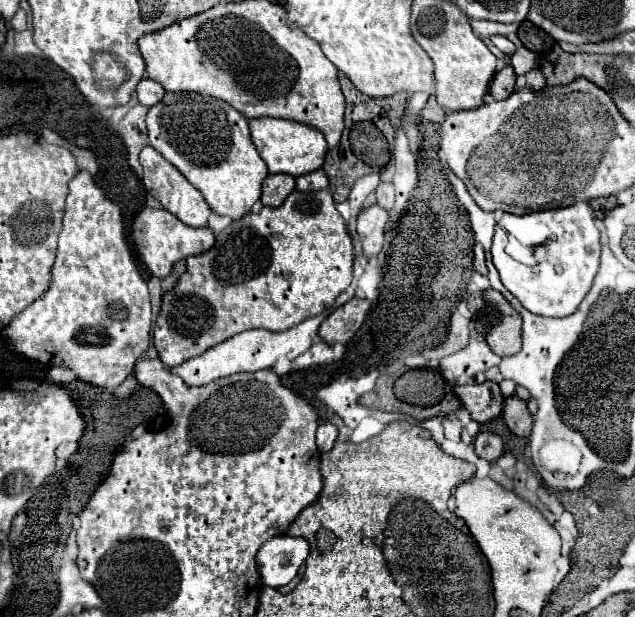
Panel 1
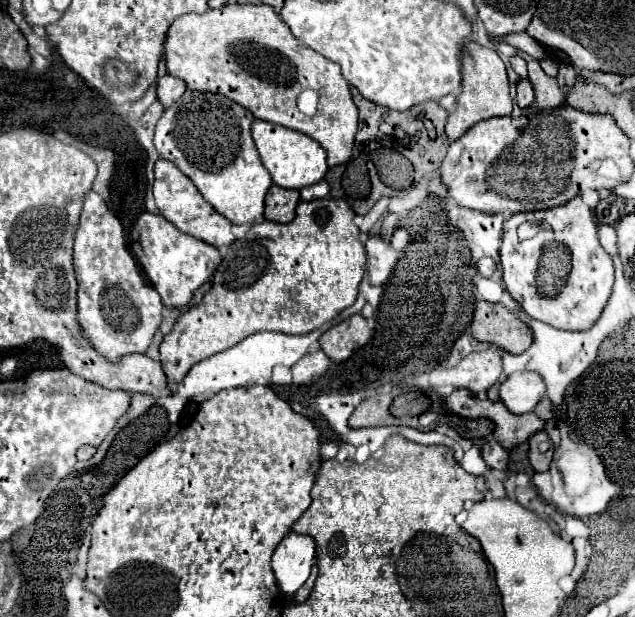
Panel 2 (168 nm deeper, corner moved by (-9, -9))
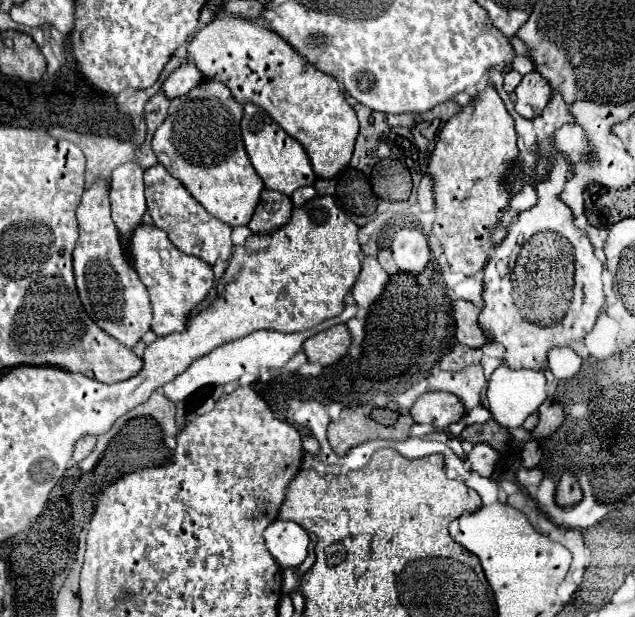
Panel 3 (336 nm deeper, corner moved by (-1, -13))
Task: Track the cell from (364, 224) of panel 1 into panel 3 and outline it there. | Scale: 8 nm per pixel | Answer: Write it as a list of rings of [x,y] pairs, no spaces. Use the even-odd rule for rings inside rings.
[[[368,255],[362,263],[362,271],[358,275],[358,281],[352,287],[352,295],[358,307],[370,307],[370,303],[382,293],[384,285],[388,281],[388,273],[382,269],[376,257]]]

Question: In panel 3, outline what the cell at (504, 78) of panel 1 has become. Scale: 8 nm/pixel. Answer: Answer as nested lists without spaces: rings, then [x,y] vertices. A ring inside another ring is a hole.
[[[538,71],[524,75],[520,85],[514,91],[516,101],[514,107],[524,119],[534,119],[542,113],[550,99],[550,83]]]

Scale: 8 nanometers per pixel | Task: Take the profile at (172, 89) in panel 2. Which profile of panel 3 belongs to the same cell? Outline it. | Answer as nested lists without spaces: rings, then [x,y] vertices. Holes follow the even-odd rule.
[[[188,63],[188,65],[180,65],[166,77],[166,81],[162,83],[162,91],[164,95],[168,95],[168,99],[174,99],[186,95],[192,87],[200,83],[202,83],[200,71],[192,63]]]

